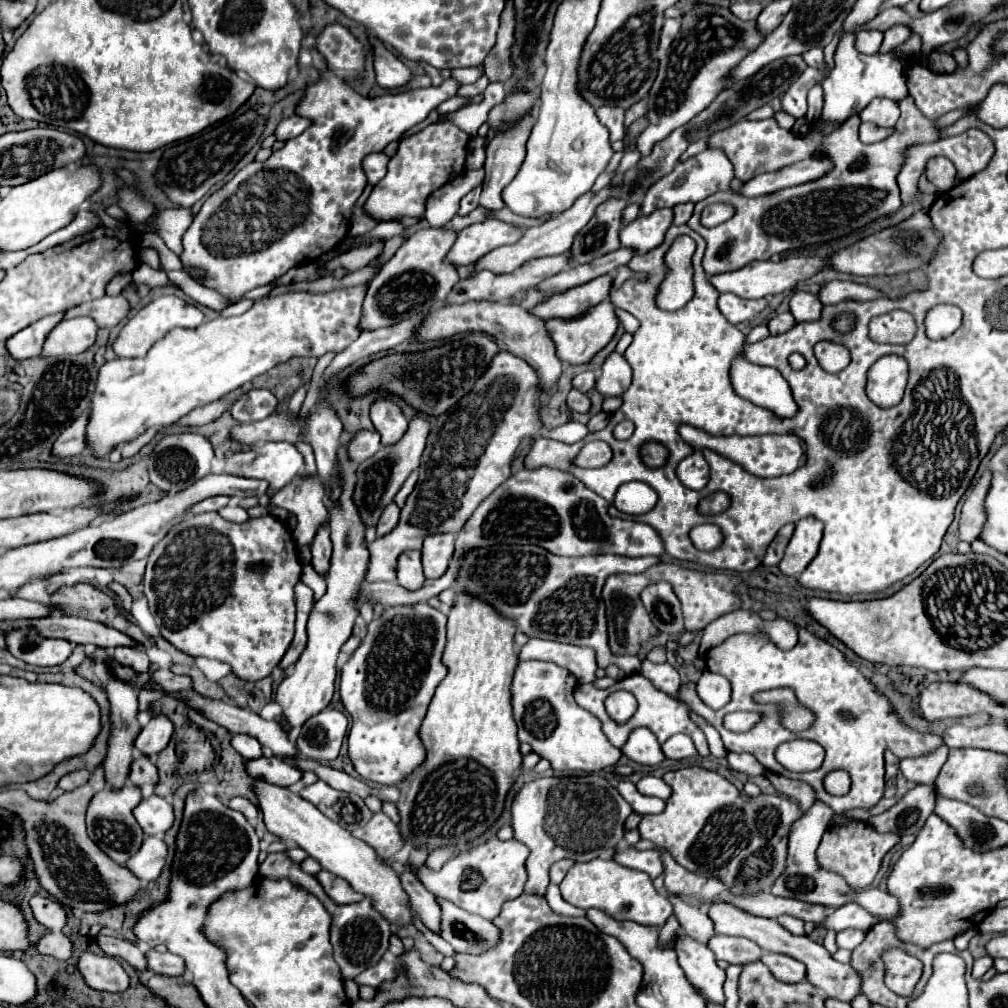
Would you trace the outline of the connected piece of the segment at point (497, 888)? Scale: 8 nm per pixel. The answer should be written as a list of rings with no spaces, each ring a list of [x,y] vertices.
[[[488,838],[484,844],[470,846],[468,850],[462,850],[456,856],[452,856],[438,872],[430,870],[426,864],[420,864],[416,868],[416,876],[432,894],[446,898],[456,906],[474,912],[486,920],[492,920],[494,916],[498,916],[506,900],[512,900],[522,894],[528,878],[526,858],[528,848],[522,842],[514,838],[506,842],[498,838]]]

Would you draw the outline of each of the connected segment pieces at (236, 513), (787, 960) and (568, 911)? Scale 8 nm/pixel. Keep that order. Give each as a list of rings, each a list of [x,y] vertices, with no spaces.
[[[226,506],[226,508],[220,510],[220,516],[224,516],[230,522],[246,522],[248,520],[246,510],[240,508],[240,506]]]
[[[764,954],[762,962],[782,982],[802,982],[806,978],[804,964],[794,960],[792,956],[786,956],[786,954]]]
[[[550,884],[548,886],[548,892],[544,896],[550,904],[550,908],[554,908],[554,912],[560,912],[560,914],[566,914],[566,916],[584,916],[584,910],[582,908],[576,908],[572,904],[568,904],[562,896],[560,896],[560,888],[556,884]]]

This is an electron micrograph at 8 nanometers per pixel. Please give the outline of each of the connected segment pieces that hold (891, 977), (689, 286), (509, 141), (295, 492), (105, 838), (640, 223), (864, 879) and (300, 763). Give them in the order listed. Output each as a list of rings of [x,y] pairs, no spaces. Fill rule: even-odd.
[[[888,948],[882,952],[882,960],[886,968],[886,986],[900,996],[912,996],[922,976],[922,962],[902,948]]]
[[[680,236],[672,248],[666,254],[668,264],[668,276],[660,286],[658,294],[658,306],[664,310],[678,310],[684,307],[694,296],[694,284],[692,284],[692,264],[690,258],[694,254],[694,240],[690,236]]]
[[[524,116],[514,130],[502,132],[500,136],[494,136],[494,140],[486,148],[486,162],[484,162],[484,190],[480,204],[486,210],[500,210],[504,208],[502,190],[508,186],[514,176],[518,174],[524,152],[526,152],[526,140],[530,136],[530,128],[534,124],[534,116]]]
[[[296,476],[288,486],[276,492],[268,504],[272,508],[286,508],[296,514],[298,524],[292,532],[296,544],[312,544],[314,532],[328,520],[328,510],[324,506],[326,490],[316,478]]]
[[[124,784],[122,788],[110,788],[106,786],[102,792],[98,792],[88,806],[86,812],[86,824],[88,824],[88,836],[96,842],[96,846],[108,854],[114,862],[124,864],[142,844],[142,828],[132,816],[132,810],[142,800],[140,788],[134,788],[134,784]]]
[[[670,208],[654,210],[650,216],[638,216],[634,222],[620,230],[620,244],[632,248],[634,254],[646,254],[658,248],[672,226],[674,212]]]
[[[852,822],[848,826],[828,826],[828,830],[822,836],[820,842],[820,866],[838,872],[846,882],[850,882],[850,888],[854,890],[866,890],[872,886],[874,876],[880,870],[882,858],[900,842],[898,834],[880,834],[866,822]]]
[[[300,758],[300,760],[296,760],[294,764],[296,764],[300,770],[314,770],[314,772],[318,774],[320,780],[324,780],[326,784],[330,784],[330,786],[336,788],[336,790],[342,790],[342,792],[354,792],[354,794],[358,794],[360,798],[366,798],[366,796],[372,796],[372,794],[380,796],[378,790],[376,790],[376,788],[370,788],[366,782],[356,780],[356,778],[348,776],[346,772],[334,770],[334,768],[330,768],[330,766],[320,766],[320,764],[314,762],[314,760]]]

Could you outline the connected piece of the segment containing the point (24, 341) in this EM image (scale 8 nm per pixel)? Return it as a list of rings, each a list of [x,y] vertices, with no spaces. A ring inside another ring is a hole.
[[[64,312],[62,314],[52,314],[52,316],[46,316],[34,324],[30,324],[28,328],[20,330],[18,334],[14,334],[10,340],[6,340],[6,348],[10,352],[10,356],[14,360],[28,360],[28,358],[34,358],[40,354],[42,350],[42,344],[48,336],[48,332],[64,318]]]

